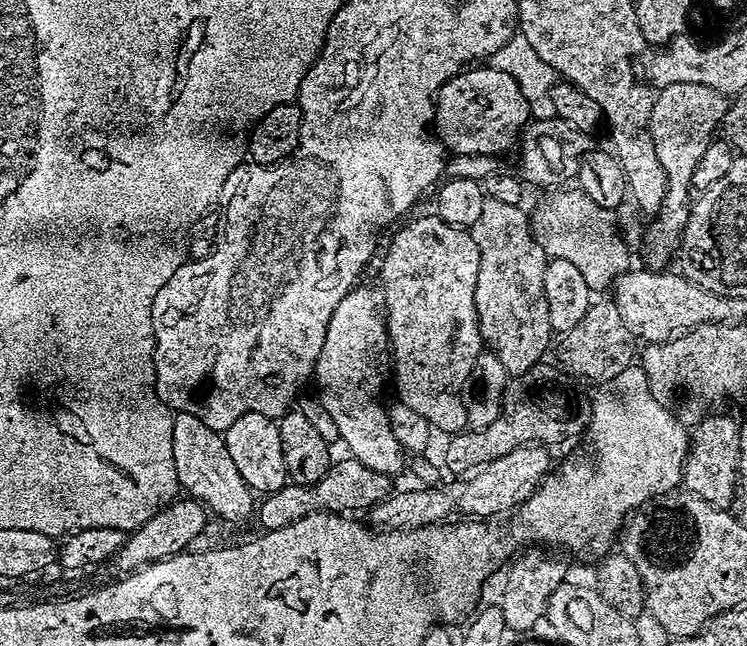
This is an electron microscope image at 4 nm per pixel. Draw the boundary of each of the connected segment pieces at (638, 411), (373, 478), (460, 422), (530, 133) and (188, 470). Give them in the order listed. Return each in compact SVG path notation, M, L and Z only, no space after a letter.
M633 366L622 370L622 374L607 385L606 391L608 393L593 406L592 412L590 408L590 423L583 441L585 444L560 465L557 463L537 491L518 508L520 532L526 539L537 540L540 546L557 544L576 556L585 556L594 562L613 551L612 543L615 540L617 543L626 521L633 513L643 509L653 498L663 498L681 487L684 462L688 459L690 447L689 433L684 433L685 425L653 398L643 367Z
M351 458L340 461L337 459L320 481L313 484L289 482L282 490L267 493L258 504L259 527L265 532L282 530L282 526L290 526L290 522L298 522L298 518L311 512L360 514L356 512L369 510L387 499L394 492L392 483L393 477L370 470L370 466L362 466L362 462Z
M435 214L411 220L400 226L405 228L395 229L396 237L380 264L378 292L382 297L382 311L388 325L390 356L394 361L395 399L426 418L426 422L436 432L455 434L468 428L464 393L468 380L472 377L474 362L482 351L480 319L474 306L480 255L469 229L450 226Z
M555 118L550 120L533 119L525 126L518 140L518 152L520 148L520 169L518 169L518 172L523 183L528 186L541 184L541 189L548 190L553 186L567 185L569 183L567 180L575 181L580 175L582 162L587 158L588 153L593 151L594 144L592 144L592 140L593 137L589 133L574 130L574 126L570 126L561 120Z
M185 412L173 415L174 435L174 470L176 481L191 499L199 501L213 517L221 516L224 520L253 519L258 500L252 488L238 474L238 466L230 458L221 433L207 426L200 418Z

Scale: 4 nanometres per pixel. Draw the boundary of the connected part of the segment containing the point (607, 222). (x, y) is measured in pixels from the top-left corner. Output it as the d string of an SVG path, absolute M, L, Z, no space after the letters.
M556 188L546 193L530 212L535 241L549 259L563 258L581 271L593 292L600 292L615 283L617 277L629 271L630 252L618 232L613 209L599 206L579 188Z

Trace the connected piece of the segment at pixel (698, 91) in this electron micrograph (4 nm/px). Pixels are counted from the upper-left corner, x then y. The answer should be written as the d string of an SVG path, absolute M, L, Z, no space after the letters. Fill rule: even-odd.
M674 83L659 89L653 99L649 128L658 162L667 174L668 190L646 234L644 258L649 271L665 271L671 256L673 259L679 247L685 224L689 220L694 172L713 141L712 132L721 127L728 105L729 101L723 93L694 83Z

